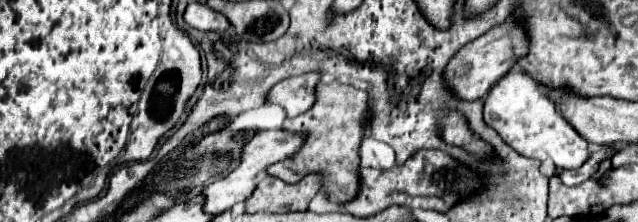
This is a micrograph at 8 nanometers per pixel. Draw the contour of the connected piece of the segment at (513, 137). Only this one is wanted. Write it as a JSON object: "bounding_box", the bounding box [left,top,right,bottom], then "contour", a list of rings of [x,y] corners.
{"bounding_box":[484,68,588,168],"contour":[[[510,68],[510,72],[488,90],[484,98],[484,122],[526,158],[540,162],[552,160],[556,168],[580,168],[588,160],[588,142],[564,120],[554,102],[544,96],[538,82],[518,68]]]}

